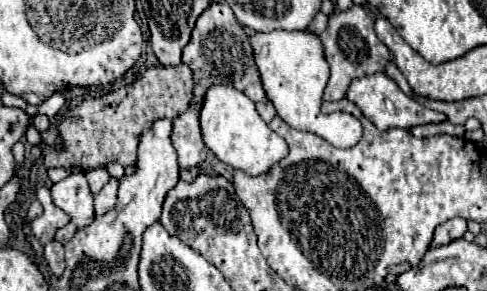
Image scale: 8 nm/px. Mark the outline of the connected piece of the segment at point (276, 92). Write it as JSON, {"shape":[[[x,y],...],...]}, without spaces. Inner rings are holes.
{"shape":[[[273,30],[273,32],[257,32],[249,36],[255,66],[259,70],[263,90],[267,98],[273,102],[277,114],[297,130],[313,132],[321,138],[325,138],[329,144],[337,148],[351,148],[361,138],[361,122],[347,114],[347,112],[335,112],[329,116],[323,116],[319,112],[323,102],[323,88],[329,80],[329,64],[325,60],[323,42],[313,32],[301,32],[301,30]]]}

